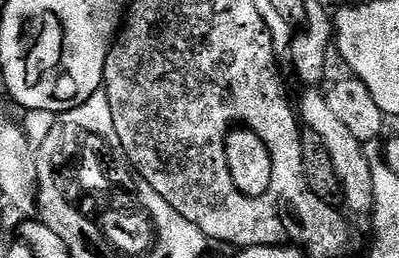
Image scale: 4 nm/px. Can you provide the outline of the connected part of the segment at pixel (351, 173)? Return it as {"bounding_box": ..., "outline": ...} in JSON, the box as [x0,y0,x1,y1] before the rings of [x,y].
{"bounding_box":[297,88,375,215],"outline":[[[315,88],[308,90],[311,91],[300,102],[297,102],[297,113],[302,125],[308,130],[317,132],[317,136],[321,136],[321,144],[325,144],[325,152],[329,152],[331,169],[339,177],[344,203],[347,206],[351,205],[359,214],[370,215],[375,209],[373,172],[367,159],[364,143],[359,142],[357,136],[353,136],[353,132],[349,132],[349,128],[345,128],[345,123],[336,116],[333,108],[329,108],[326,93],[320,92],[318,94],[315,91],[318,89]]]}

